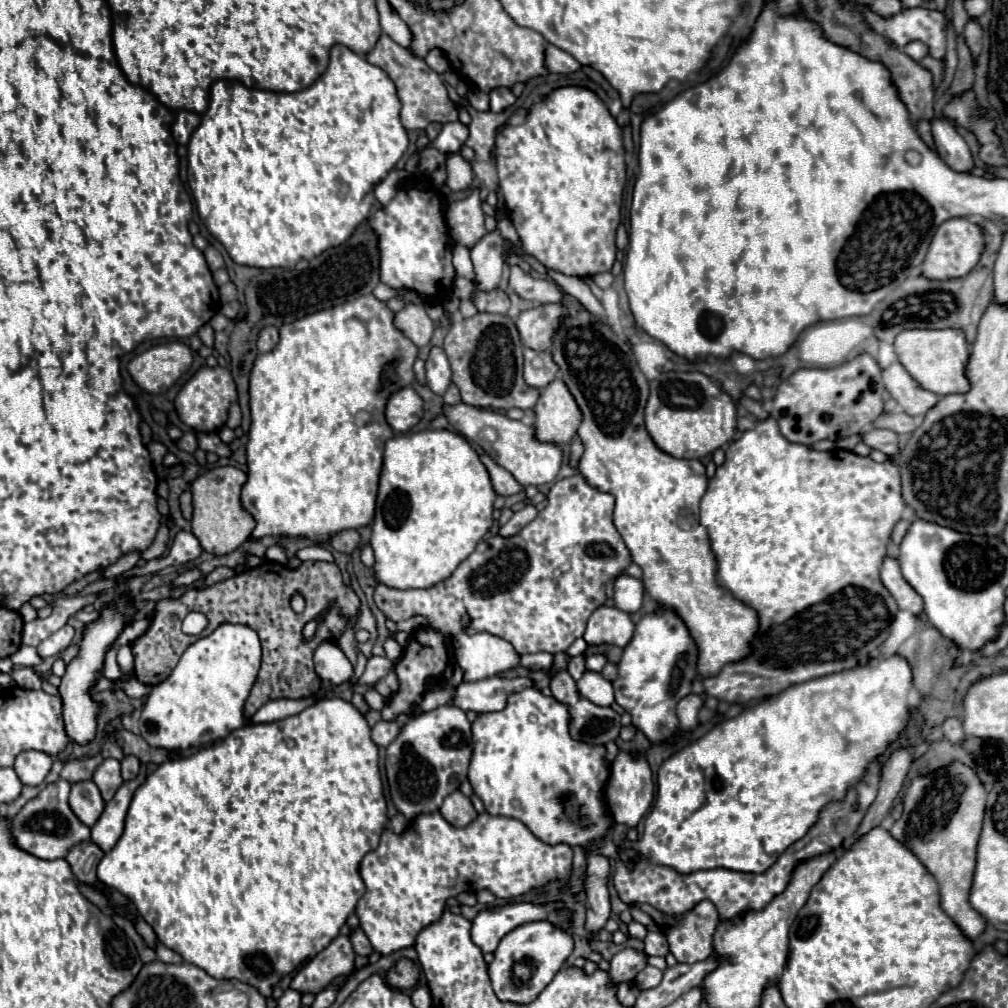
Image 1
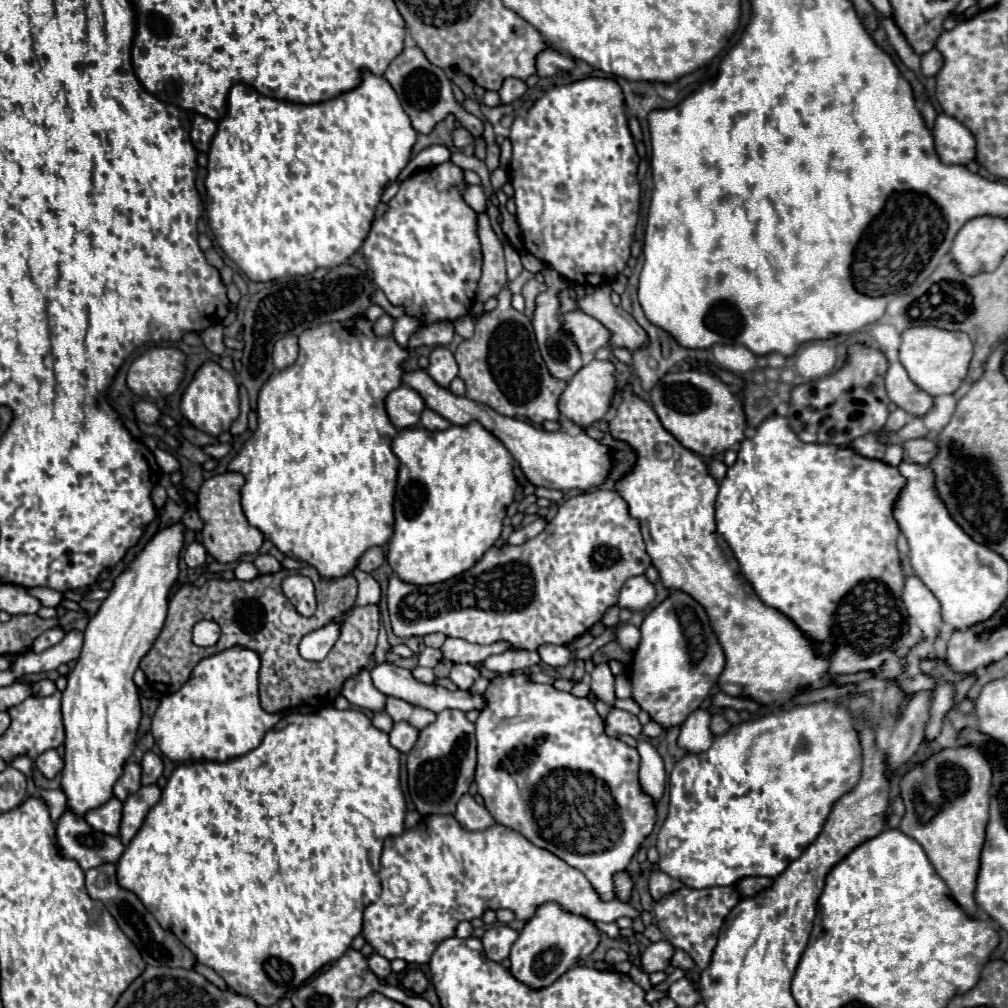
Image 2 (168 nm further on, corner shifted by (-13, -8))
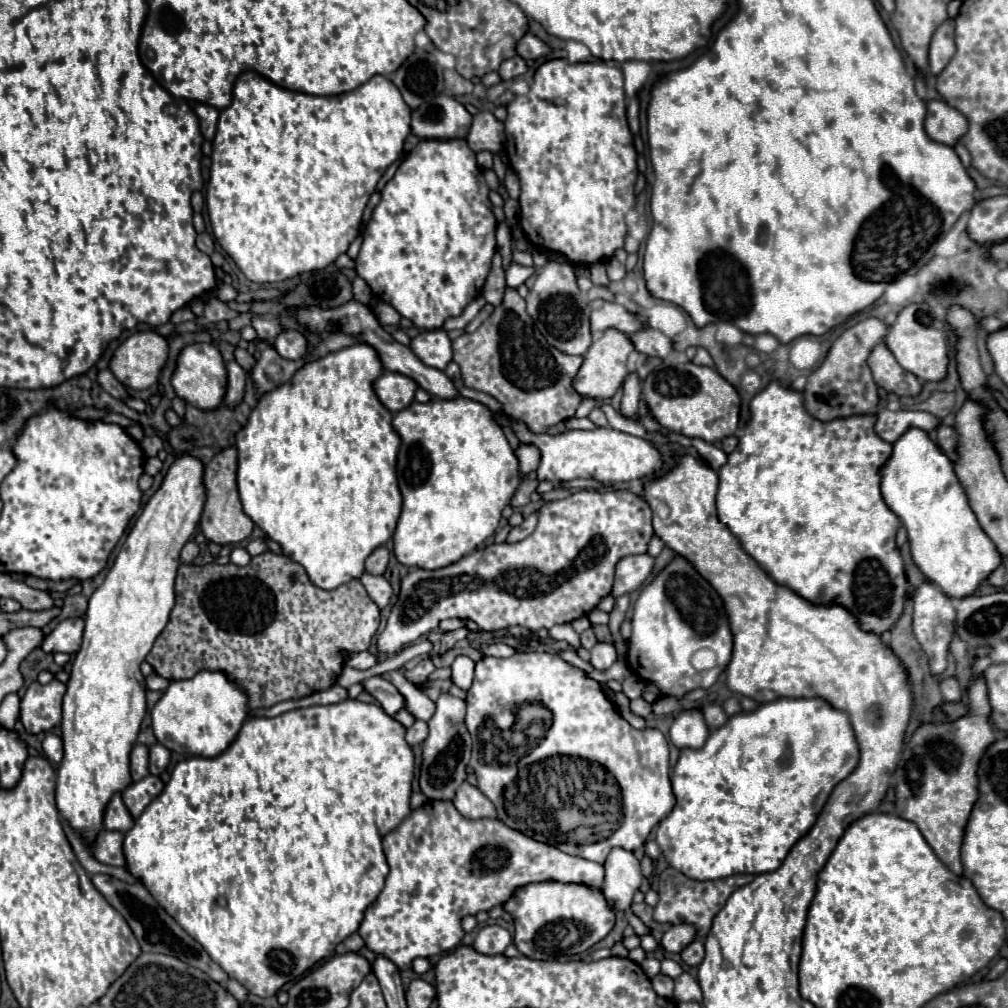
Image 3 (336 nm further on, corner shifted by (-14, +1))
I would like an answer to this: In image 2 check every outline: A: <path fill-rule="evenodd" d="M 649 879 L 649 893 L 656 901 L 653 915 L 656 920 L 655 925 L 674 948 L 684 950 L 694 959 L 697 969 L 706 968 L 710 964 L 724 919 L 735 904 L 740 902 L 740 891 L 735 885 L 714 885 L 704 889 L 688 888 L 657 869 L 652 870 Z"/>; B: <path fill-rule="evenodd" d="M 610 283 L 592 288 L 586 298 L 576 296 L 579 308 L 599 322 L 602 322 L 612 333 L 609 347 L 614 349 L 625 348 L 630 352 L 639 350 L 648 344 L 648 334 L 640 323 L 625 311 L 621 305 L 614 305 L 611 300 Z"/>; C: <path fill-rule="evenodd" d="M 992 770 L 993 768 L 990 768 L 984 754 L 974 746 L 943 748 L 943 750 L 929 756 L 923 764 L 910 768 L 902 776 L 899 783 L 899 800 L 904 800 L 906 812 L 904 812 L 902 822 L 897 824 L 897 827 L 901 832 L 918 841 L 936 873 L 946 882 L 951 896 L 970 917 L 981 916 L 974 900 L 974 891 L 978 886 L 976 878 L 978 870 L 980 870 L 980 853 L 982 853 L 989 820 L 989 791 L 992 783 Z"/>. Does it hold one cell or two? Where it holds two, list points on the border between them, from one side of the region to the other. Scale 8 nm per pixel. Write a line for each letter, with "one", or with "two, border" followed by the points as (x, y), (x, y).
A: two, border (683, 885), (666, 893), (656, 901)
B: one
C: one

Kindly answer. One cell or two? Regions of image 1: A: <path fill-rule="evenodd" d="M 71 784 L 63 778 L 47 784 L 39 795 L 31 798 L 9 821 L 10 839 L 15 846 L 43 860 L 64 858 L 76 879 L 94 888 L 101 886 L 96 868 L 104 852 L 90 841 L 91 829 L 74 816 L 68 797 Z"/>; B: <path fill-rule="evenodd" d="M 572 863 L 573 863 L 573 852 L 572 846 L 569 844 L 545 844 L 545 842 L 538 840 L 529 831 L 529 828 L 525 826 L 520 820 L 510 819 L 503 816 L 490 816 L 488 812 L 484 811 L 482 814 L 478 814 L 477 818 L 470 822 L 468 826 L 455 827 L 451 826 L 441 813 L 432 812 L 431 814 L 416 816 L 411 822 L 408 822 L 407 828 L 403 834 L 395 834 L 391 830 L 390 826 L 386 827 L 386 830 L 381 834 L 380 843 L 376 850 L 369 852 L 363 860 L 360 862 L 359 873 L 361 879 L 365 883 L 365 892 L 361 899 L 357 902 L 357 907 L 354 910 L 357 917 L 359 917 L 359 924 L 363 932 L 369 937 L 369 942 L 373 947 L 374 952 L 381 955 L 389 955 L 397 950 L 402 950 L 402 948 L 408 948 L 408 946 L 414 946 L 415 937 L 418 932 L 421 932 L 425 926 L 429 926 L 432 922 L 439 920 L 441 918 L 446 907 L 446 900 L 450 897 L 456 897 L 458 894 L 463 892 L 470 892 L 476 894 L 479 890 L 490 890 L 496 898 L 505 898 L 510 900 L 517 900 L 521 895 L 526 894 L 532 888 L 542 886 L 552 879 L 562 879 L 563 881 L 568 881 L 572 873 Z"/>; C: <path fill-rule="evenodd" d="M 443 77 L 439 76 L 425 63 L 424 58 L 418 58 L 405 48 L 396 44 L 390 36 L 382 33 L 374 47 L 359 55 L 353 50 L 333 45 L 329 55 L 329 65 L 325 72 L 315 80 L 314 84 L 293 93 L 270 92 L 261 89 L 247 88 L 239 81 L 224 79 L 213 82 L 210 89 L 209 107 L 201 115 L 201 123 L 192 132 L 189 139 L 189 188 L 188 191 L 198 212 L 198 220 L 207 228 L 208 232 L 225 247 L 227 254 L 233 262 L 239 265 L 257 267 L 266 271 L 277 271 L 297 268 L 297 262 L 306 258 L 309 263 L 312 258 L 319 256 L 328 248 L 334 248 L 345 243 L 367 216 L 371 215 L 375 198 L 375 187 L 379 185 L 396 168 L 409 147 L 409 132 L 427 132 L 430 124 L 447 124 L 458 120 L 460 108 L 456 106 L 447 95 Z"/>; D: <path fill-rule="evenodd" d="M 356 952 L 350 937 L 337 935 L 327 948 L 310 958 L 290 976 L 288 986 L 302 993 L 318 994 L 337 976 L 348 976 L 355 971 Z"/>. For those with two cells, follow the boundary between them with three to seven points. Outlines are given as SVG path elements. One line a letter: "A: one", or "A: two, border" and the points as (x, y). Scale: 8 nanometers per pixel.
A: two, border (89, 841), (82, 840), (76, 843), (65, 854), (64, 858)
B: one
C: two, border (364, 55), (394, 85), (400, 101), (400, 122), (408, 132)
D: one

